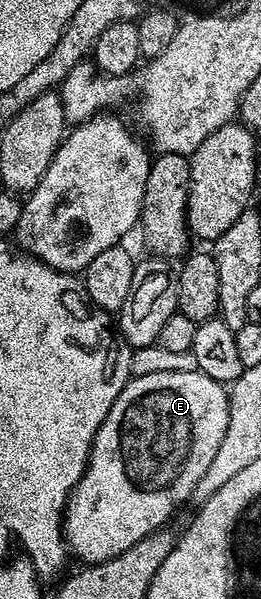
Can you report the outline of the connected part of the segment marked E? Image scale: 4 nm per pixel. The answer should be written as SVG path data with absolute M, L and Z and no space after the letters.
M197 368L192 371L156 371L152 375L131 376L130 380L126 382L126 386L120 391L116 403L112 403L112 411L108 411L104 423L100 423L100 431L96 431L96 439L90 452L90 461L86 464L86 471L78 481L78 486L70 493L66 512L62 514L62 535L66 539L67 550L73 556L75 553L82 563L98 565L101 561L107 561L128 551L128 547L132 547L132 543L140 543L140 539L144 539L149 533L159 532L165 526L162 524L182 504L187 504L190 501L196 483L204 475L204 471L208 471L212 459L216 456L216 451L220 448L220 442L224 440L224 431L228 431L229 410L230 394L227 386L223 382L198 372Z

